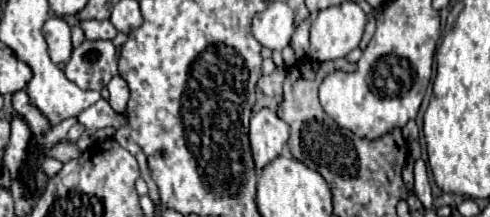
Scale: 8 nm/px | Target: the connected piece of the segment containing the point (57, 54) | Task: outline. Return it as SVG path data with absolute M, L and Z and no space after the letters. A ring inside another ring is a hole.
M50 17L44 23L44 37L48 43L50 59L54 63L66 63L70 59L70 53L72 53L72 43L70 43L72 29L70 29L70 25L60 17Z

